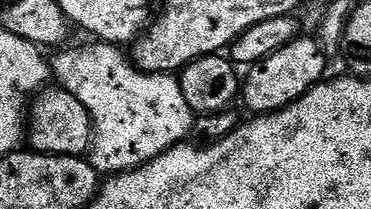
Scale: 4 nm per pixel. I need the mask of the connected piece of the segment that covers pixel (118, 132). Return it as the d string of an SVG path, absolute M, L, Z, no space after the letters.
M89 43L55 51L50 68L57 87L80 98L88 110L94 127L88 159L98 173L130 172L191 135L196 118L175 75L141 72L121 47Z

